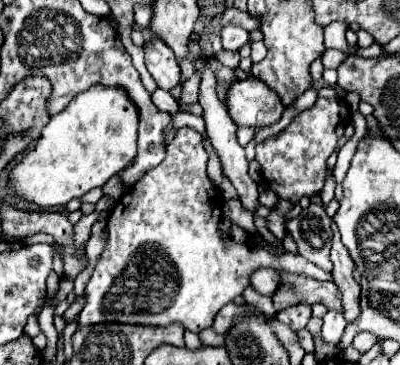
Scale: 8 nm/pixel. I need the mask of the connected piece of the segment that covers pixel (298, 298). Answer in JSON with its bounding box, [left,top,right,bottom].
[271,272,341,312]

